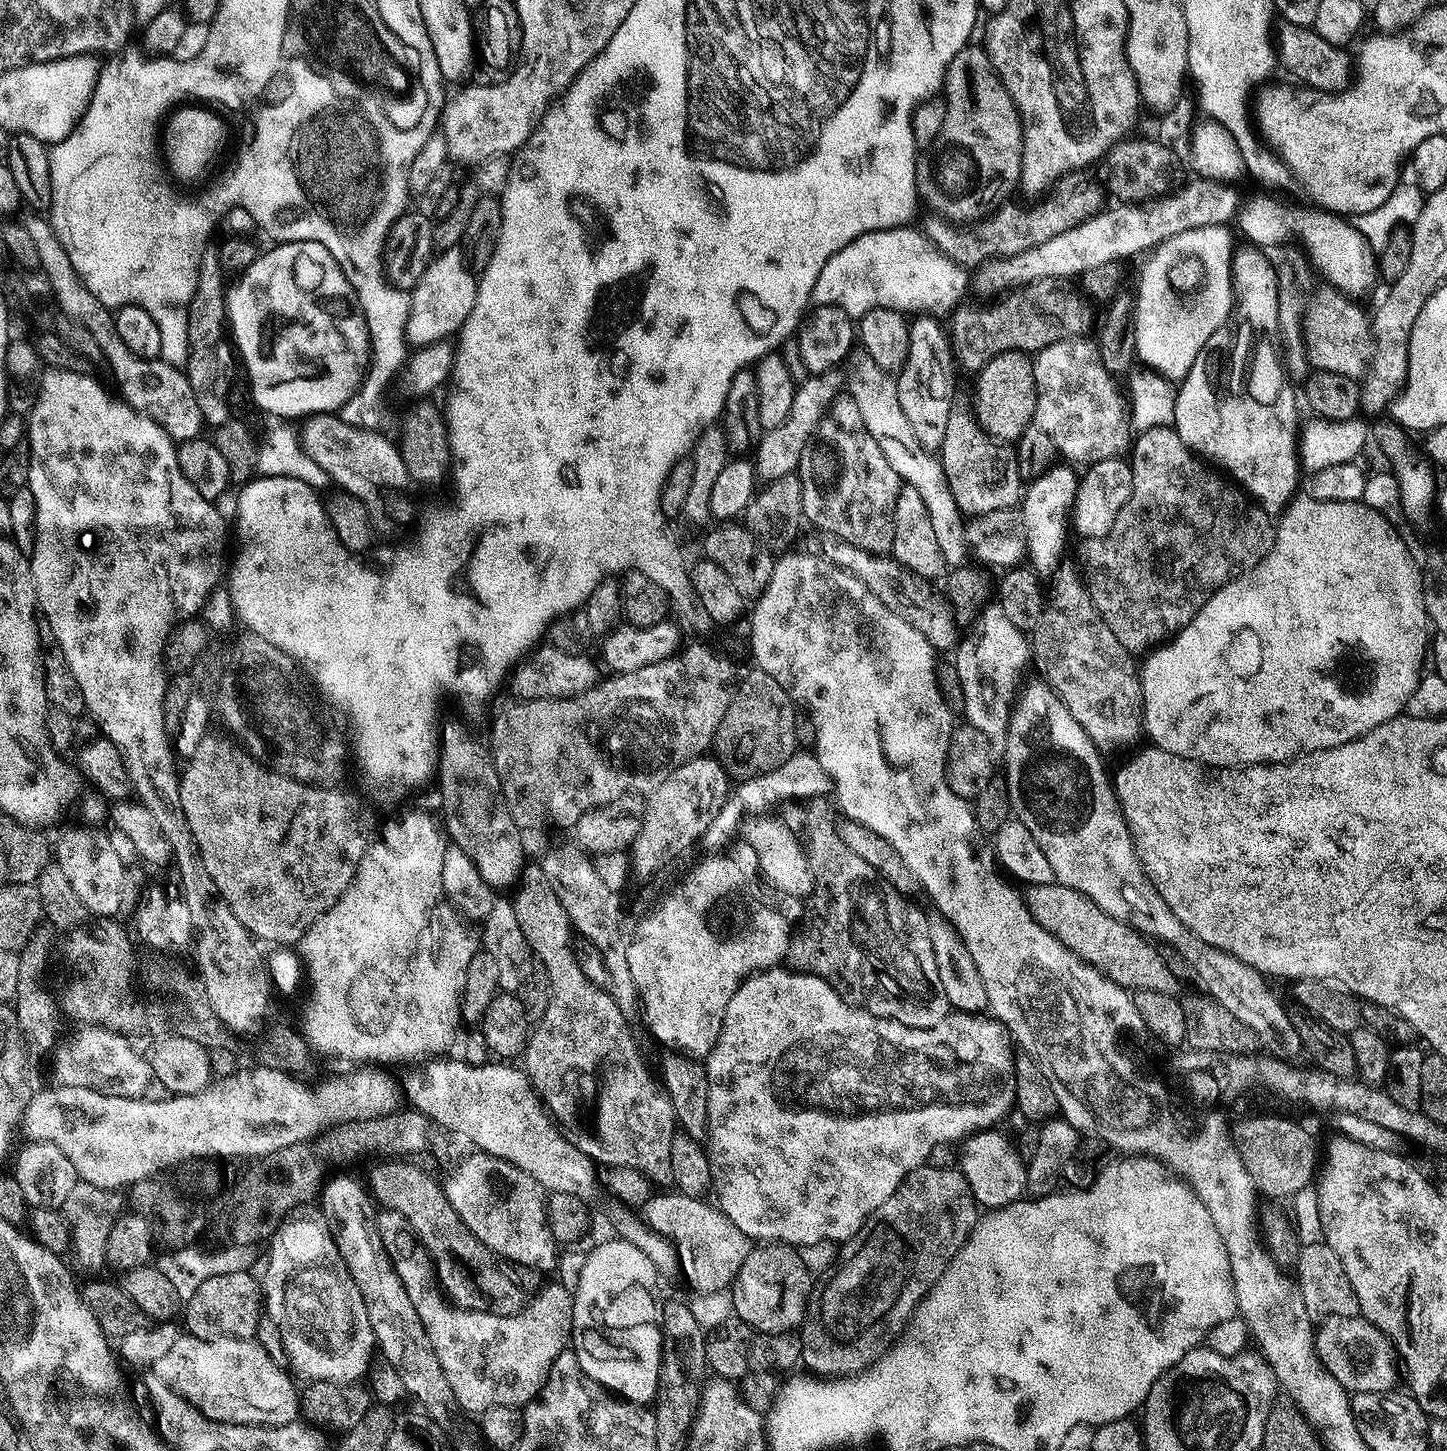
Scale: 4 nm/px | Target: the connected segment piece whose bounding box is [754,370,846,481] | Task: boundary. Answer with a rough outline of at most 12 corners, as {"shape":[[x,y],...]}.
{"shape":[[843,371],[796,385],[782,426],[757,441],[764,480],[793,475],[802,450],[837,403]]}

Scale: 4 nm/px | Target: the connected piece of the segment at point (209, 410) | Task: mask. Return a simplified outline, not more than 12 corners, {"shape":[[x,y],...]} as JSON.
{"shape":[[219,247],[202,250],[186,326],[186,375],[212,430],[233,415]]}

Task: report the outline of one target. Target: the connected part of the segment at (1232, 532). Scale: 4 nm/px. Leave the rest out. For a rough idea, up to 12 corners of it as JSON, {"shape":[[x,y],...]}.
{"shape":[[1178,438],[1130,444],[1132,493],[1082,575],[1133,654],[1276,541]]}

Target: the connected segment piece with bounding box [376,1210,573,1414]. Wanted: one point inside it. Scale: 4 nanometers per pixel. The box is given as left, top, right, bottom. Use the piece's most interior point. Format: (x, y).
(489, 1360)

